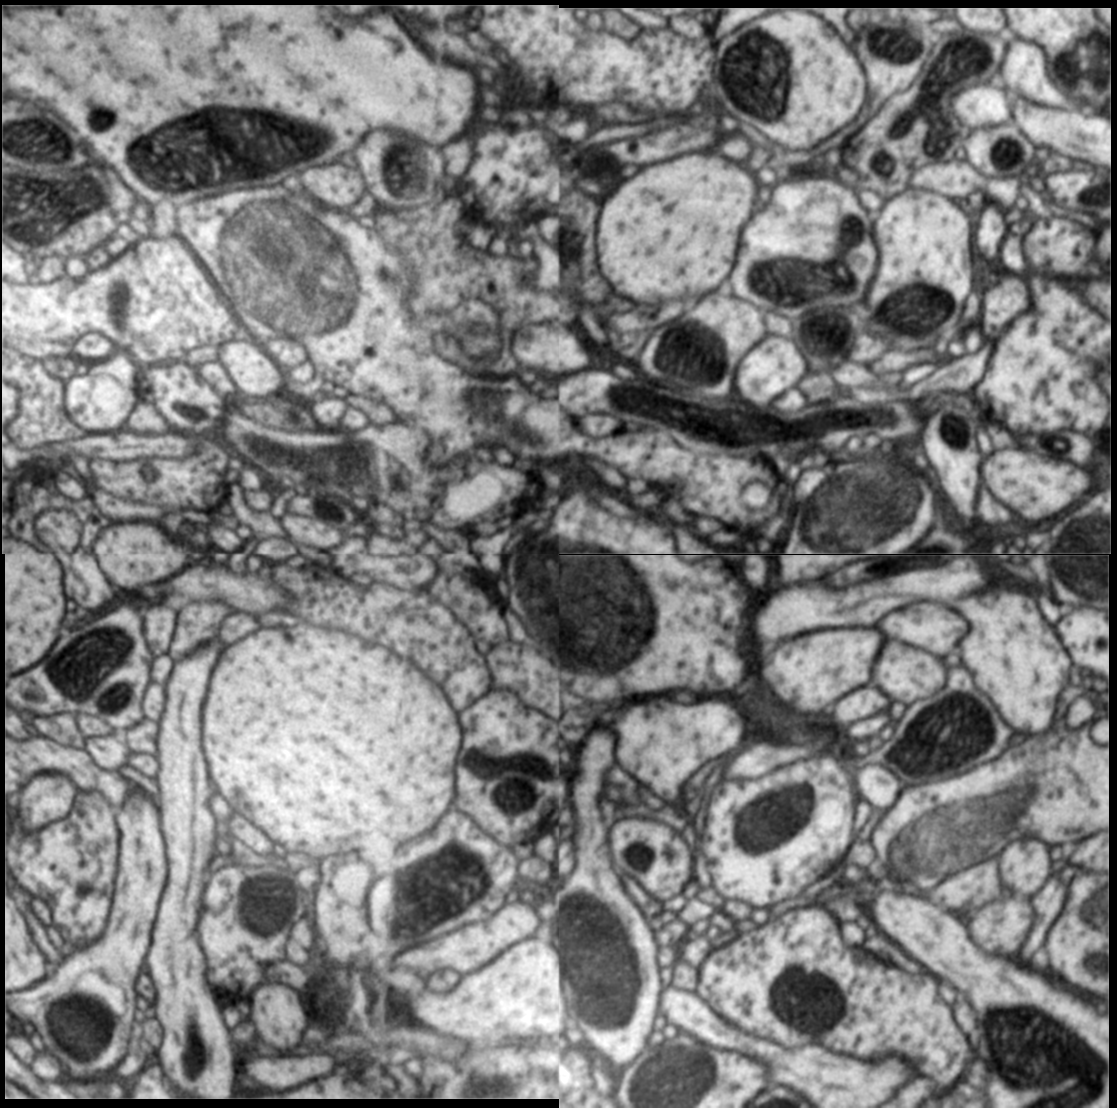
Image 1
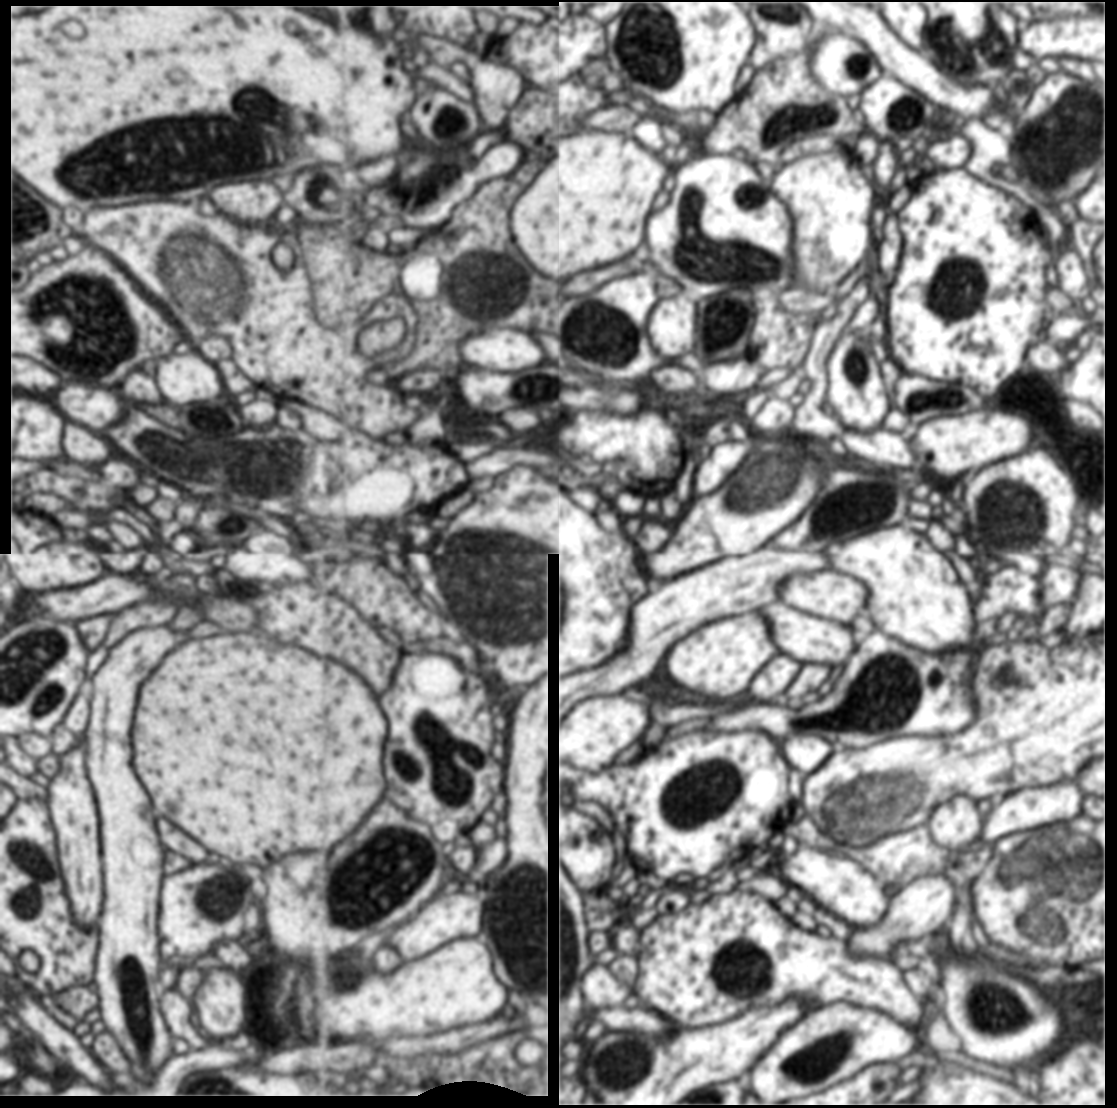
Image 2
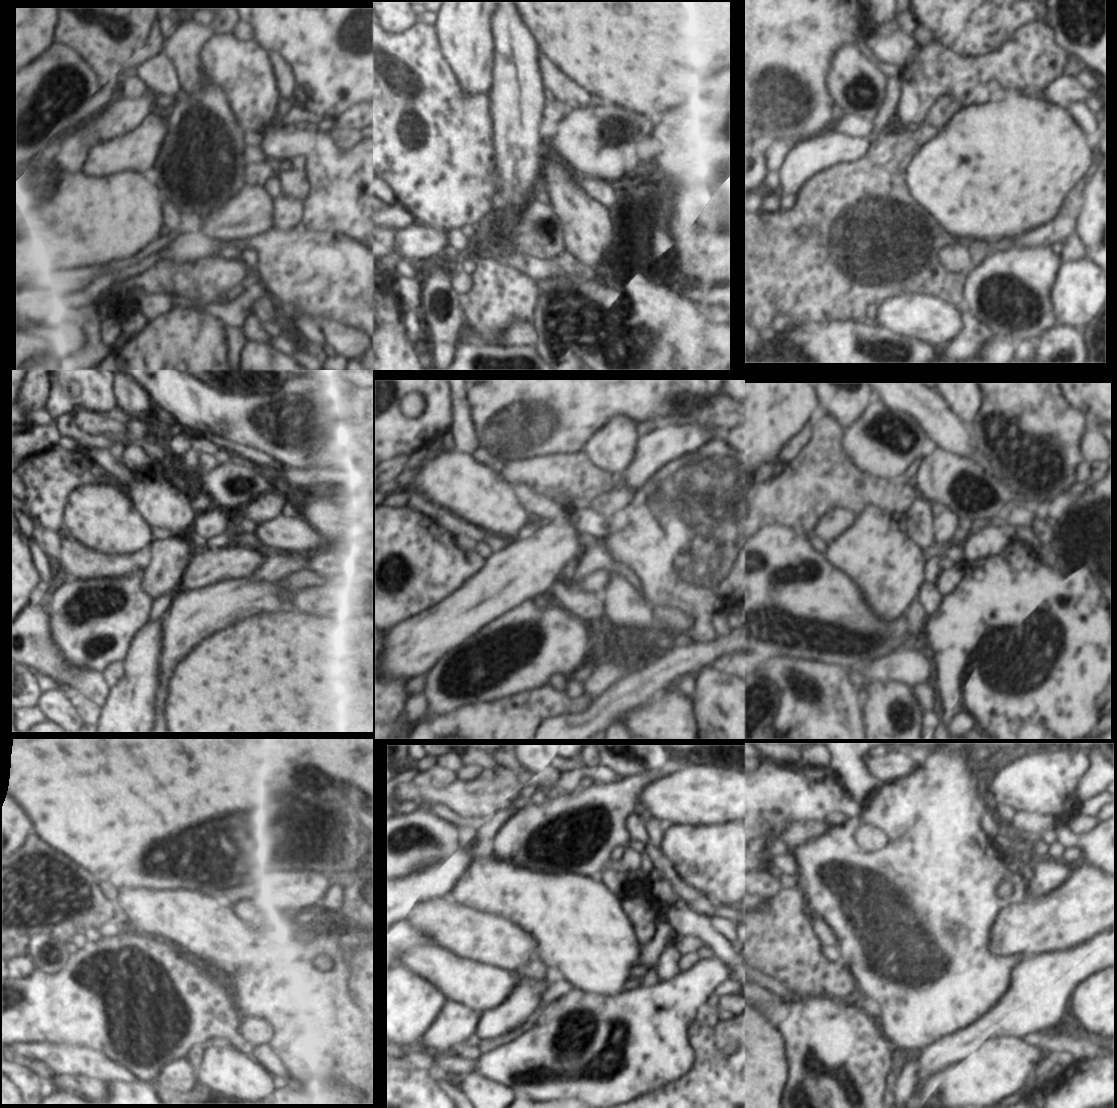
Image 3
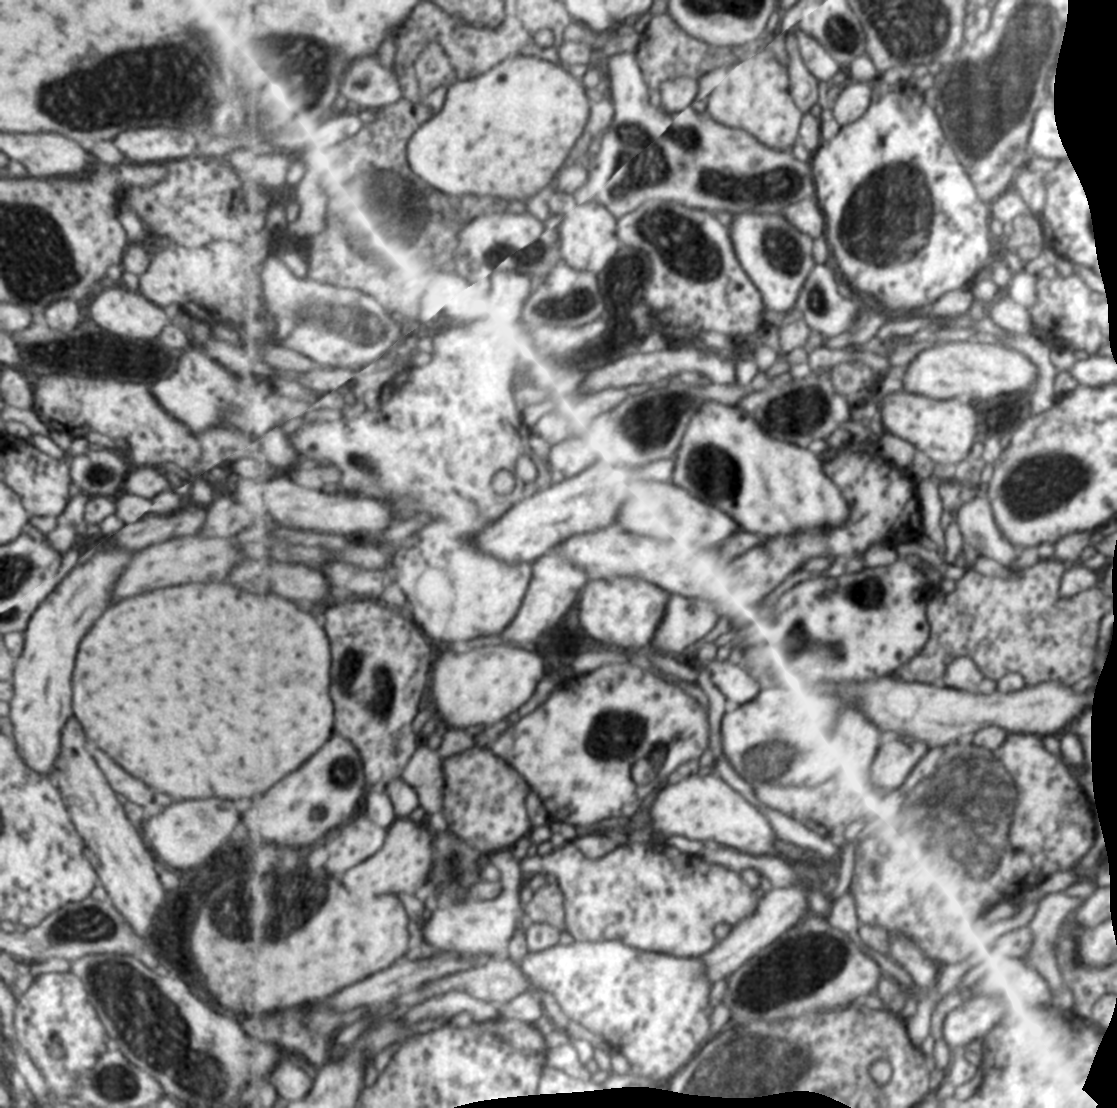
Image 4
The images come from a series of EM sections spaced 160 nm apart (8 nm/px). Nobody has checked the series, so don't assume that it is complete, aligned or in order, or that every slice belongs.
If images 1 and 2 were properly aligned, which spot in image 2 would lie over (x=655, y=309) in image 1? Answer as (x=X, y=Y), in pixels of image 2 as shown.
(x=559, y=291)

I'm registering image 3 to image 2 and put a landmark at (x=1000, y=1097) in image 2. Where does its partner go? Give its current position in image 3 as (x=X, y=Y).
(x=651, y=725)

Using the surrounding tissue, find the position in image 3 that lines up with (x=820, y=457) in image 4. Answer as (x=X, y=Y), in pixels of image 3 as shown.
(x=588, y=879)

